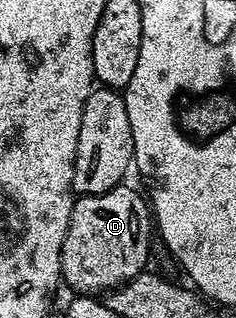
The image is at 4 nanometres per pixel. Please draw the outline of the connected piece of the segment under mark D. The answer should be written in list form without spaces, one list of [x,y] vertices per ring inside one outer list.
[[[119,185],[113,187],[108,193],[100,193],[99,195],[84,195],[74,200],[74,208],[72,209],[72,221],[68,221],[68,233],[64,237],[64,245],[62,246],[62,256],[60,257],[60,265],[62,266],[61,282],[66,283],[74,290],[74,293],[105,293],[113,291],[127,283],[132,277],[136,277],[141,271],[147,270],[150,259],[150,231],[152,235],[152,208],[144,198],[141,190],[133,191],[127,185]]]

